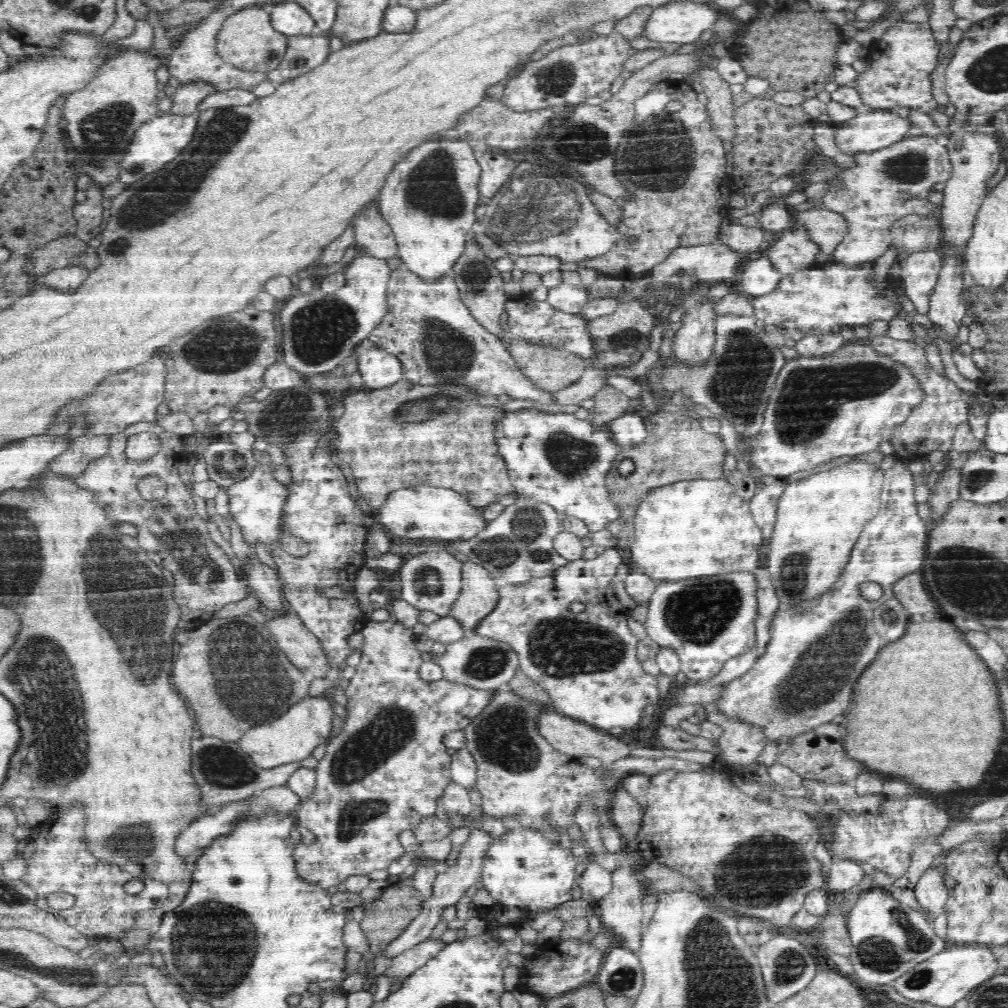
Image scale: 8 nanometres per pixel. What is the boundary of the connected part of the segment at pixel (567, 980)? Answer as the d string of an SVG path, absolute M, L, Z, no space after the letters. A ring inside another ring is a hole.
M556 937L553 941L542 944L530 956L534 964L526 964L521 969L515 990L532 992L536 996L542 995L544 999L548 1000L550 997L558 997L559 994L579 989L582 985L594 982L608 951L606 950L604 953L596 951L592 947L592 942L583 943L581 938L564 940L564 938ZM544 958L550 958L550 962L548 964L541 962Z

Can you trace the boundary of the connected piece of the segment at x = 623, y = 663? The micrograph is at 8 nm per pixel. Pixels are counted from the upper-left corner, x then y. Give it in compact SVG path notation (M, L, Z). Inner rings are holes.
M606 547L600 556L567 561L566 566L557 568L548 576L532 578L522 584L502 584L498 587L496 608L473 630L478 636L506 643L517 652L520 670L547 692L552 710L605 731L614 726L637 728L646 704L657 704L661 696L656 676L646 673L636 657L639 640L628 629L628 611L610 586L612 578L618 576L620 564L622 556L616 547ZM572 602L585 604L585 611L572 614L568 610Z

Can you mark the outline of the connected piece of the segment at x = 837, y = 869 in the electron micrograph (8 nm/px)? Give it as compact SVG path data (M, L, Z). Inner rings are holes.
M833 856L831 863L832 866L825 871L824 890L837 891L842 894L843 891L858 885L865 876L861 864L855 860L842 860Z

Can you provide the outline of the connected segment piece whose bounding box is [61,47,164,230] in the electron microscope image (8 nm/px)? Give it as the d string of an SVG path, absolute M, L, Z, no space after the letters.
M120 48L100 66L96 76L82 90L66 96L61 109L64 135L69 138L66 141L69 164L77 176L88 174L94 182L86 191L86 201L76 204L74 208L73 216L80 222L80 228L88 224L88 228L94 230L94 224L102 224L102 188L118 182L124 150L128 150L136 130L152 118L157 118L158 80L155 72L162 65L153 49L140 52Z

